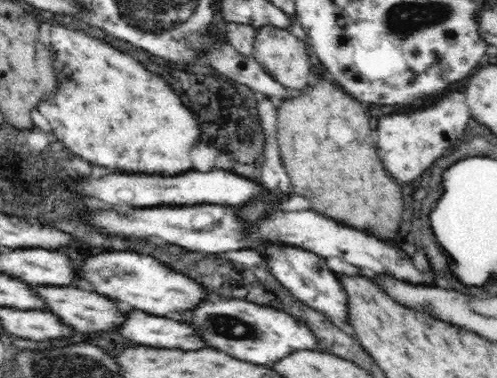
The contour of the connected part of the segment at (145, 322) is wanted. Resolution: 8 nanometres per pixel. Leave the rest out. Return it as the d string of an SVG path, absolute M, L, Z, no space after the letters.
M129 312L119 332L127 340L147 344L153 348L199 350L205 346L201 336L189 324L161 316L149 316L145 312Z

